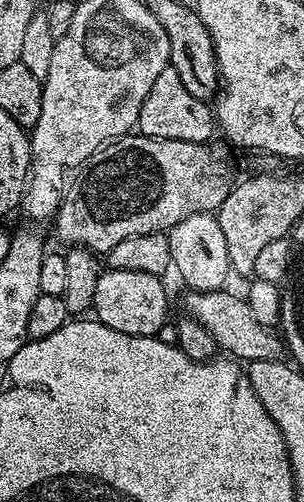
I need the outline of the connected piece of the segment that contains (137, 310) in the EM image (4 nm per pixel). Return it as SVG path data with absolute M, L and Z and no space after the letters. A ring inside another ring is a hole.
M106 269L99 276L99 285L95 287L92 313L96 321L127 336L151 338L160 335L160 330L165 326L165 317L169 314L169 298L161 282L164 281L158 275L147 272Z

